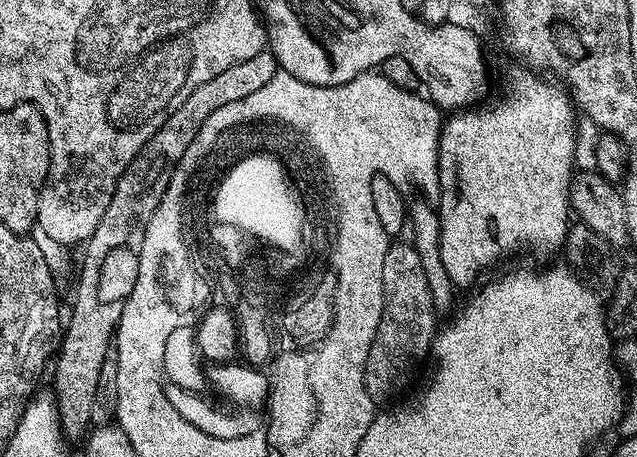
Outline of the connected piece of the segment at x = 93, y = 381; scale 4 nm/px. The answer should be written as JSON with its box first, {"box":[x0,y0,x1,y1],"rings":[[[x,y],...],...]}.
{"box":[54,51,277,435],"rings":[[[265,51],[254,55],[254,59],[246,59],[242,63],[234,63],[234,67],[226,67],[222,75],[214,75],[214,79],[202,83],[202,87],[194,87],[194,91],[190,91],[190,96],[186,98],[186,103],[182,103],[182,107],[172,112],[170,119],[166,119],[166,123],[162,123],[162,127],[158,127],[158,131],[150,135],[146,147],[142,147],[142,151],[134,155],[130,167],[126,167],[122,179],[118,179],[118,187],[114,187],[114,195],[110,195],[110,204],[102,214],[98,227],[94,227],[94,235],[90,235],[90,239],[83,242],[84,258],[80,261],[80,278],[76,281],[76,298],[72,301],[72,314],[69,315],[68,321],[66,317],[66,328],[62,333],[64,342],[61,345],[59,342],[58,352],[54,357],[54,365],[56,361],[54,400],[60,416],[60,427],[65,434],[84,435],[89,432],[88,420],[92,417],[96,396],[99,393],[101,396],[102,393],[102,374],[105,372],[106,362],[114,345],[116,328],[120,326],[126,299],[130,299],[130,291],[134,291],[134,283],[138,279],[138,263],[144,232],[150,223],[152,213],[158,211],[158,203],[162,203],[162,195],[166,195],[166,187],[170,183],[172,172],[176,170],[182,155],[186,155],[186,147],[194,143],[194,135],[198,135],[202,123],[206,123],[206,119],[210,119],[210,115],[218,111],[218,107],[226,107],[226,103],[234,103],[238,99],[246,99],[246,95],[254,95],[254,91],[266,87],[266,83],[274,79],[277,71],[275,55],[271,51]]]}

